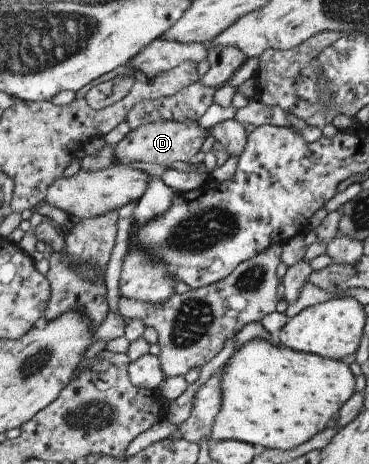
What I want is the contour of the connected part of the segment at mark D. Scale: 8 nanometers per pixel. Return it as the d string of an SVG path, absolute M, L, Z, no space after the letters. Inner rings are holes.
M192 120L145 124L130 130L122 141L114 145L116 163L130 165L134 162L144 162L168 167L176 162L189 162L201 151L202 143L209 140L210 130L200 127L198 122Z

